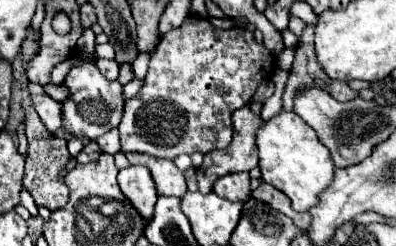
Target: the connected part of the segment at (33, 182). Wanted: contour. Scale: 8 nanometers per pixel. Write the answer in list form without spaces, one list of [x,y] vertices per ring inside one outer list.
[[[28,27],[28,35],[22,43],[22,61],[24,61],[24,73],[22,73],[22,109],[24,109],[24,127],[26,127],[26,137],[28,137],[28,153],[26,153],[26,177],[24,177],[24,187],[26,191],[34,197],[34,203],[38,207],[46,207],[50,211],[58,211],[68,203],[68,187],[64,183],[64,179],[60,177],[62,169],[66,167],[70,153],[66,149],[66,139],[50,133],[44,123],[40,121],[40,117],[36,115],[32,101],[30,101],[30,91],[28,91],[28,77],[26,77],[26,69],[32,57],[36,57],[38,51],[38,33]]]

